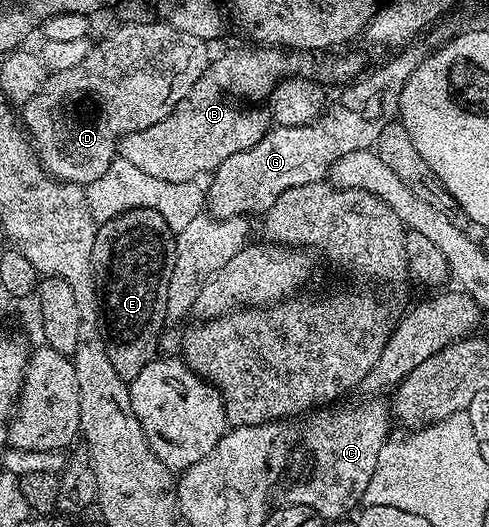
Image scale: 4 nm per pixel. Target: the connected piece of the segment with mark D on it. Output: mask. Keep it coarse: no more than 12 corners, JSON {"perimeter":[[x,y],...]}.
{"perimeter":[[120,24],[22,106],[39,162],[86,187],[207,70],[208,42]]}

